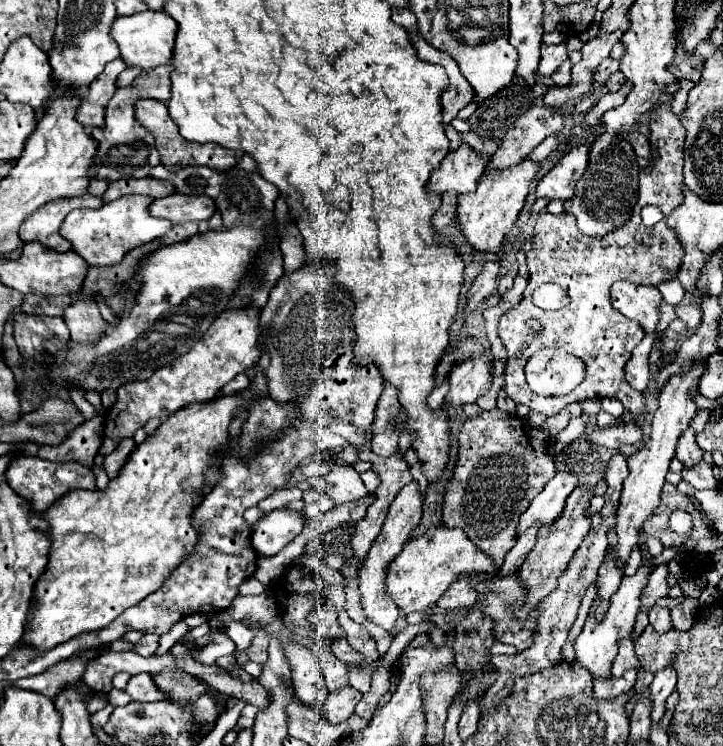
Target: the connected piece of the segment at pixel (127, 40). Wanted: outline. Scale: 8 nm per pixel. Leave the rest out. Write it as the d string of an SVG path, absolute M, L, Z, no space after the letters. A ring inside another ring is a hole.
M144 11L132 17L116 17L110 35L118 43L122 59L126 61L128 67L138 65L142 69L152 69L152 67L170 63L176 31L178 31L178 23L164 11Z

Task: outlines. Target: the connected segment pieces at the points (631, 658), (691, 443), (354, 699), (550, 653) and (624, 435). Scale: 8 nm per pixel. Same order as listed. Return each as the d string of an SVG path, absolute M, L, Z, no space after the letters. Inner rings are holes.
M622 639L620 641L620 651L618 651L618 655L616 655L611 666L612 676L620 677L630 667L638 669L638 665L640 663L638 663L638 659L634 655L634 641L632 639Z
M692 429L682 431L676 443L676 459L680 459L684 467L694 467L696 463L702 461L702 449L696 447L696 437Z
M352 687L330 693L326 703L324 703L324 719L328 723L346 721L354 713L354 707L358 705L360 699L362 699L362 693L352 689Z
M614 455L608 463L608 469L606 469L604 477L608 481L608 489L606 489L606 495L604 495L606 503L600 511L602 513L602 523L598 527L592 527L592 531L584 537L584 543L576 549L576 557L572 557L572 563L568 565L568 571L560 577L560 583L558 583L556 591L552 591L552 595L548 595L546 599L542 599L536 605L540 615L538 615L538 629L536 629L536 637L534 637L532 647L518 653L518 655L492 655L492 665L496 667L496 683L492 687L488 687L488 691L484 693L482 703L480 703L482 711L486 711L490 707L496 707L512 691L512 683L514 683L516 677L524 677L524 675L530 675L534 671L554 667L554 663L560 661L560 647L566 641L568 631L572 629L572 625L576 621L576 613L578 613L578 607L582 603L582 597L584 597L586 589L596 579L596 567L600 567L600 563L604 561L604 549L608 547L606 533L616 527L616 507L618 507L622 483L628 477L626 457Z
M636 421L612 425L606 429L596 429L586 439L598 447L608 447L608 449L618 449L622 445L632 445L642 439L642 429L636 425Z

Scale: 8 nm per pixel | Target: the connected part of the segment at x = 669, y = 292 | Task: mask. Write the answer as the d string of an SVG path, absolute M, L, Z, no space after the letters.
M670 279L670 281L664 281L660 285L656 285L656 289L660 291L662 299L670 305L678 305L682 299L684 299L684 289L680 287L680 281L678 279Z

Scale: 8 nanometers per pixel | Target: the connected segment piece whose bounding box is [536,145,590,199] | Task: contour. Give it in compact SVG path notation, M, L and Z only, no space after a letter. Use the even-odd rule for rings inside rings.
M588 145L574 147L568 151L550 173L542 177L538 183L536 197L546 197L546 199L570 199L574 195L574 187L584 175L588 167Z

